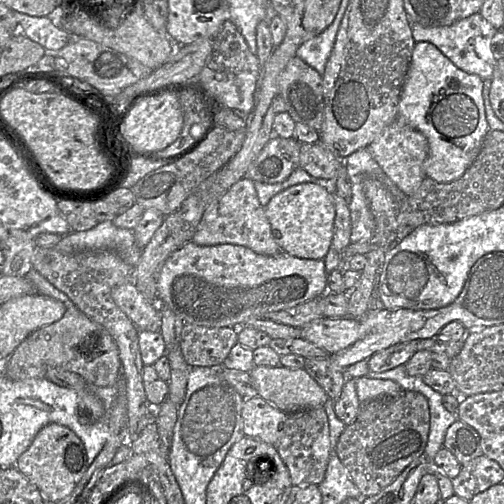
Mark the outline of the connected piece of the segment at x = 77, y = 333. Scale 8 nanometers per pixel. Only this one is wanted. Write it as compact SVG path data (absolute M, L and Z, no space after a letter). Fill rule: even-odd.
M73 303L66 304L66 312L59 321L34 331L18 345L7 358L5 374L13 381L45 378L50 367L73 372L88 385L97 387L115 386L122 376L119 350L112 336Z

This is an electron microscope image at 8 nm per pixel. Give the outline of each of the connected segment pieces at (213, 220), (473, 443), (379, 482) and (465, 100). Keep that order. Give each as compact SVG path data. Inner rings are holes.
M248 178L236 182L223 196L208 206L192 242L199 246L240 245L264 256L274 256L283 252L272 235L265 207L259 202L254 182Z
M460 419L447 429L443 445L462 465L483 454L479 433Z
M403 390L396 396L384 396L362 403L356 419L341 433L336 451L363 498L367 498L378 494L390 485L410 463L423 454L429 431L428 399L420 392Z
M415 43L397 118L426 137L429 153L423 169L427 177L440 183L457 180L478 155L490 130L484 109L483 83L480 76L458 68L432 43Z

